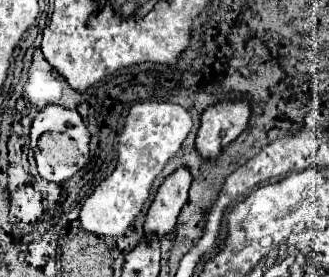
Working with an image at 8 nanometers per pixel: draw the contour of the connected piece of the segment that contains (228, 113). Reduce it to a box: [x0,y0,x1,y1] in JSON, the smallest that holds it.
[197,99,251,159]

